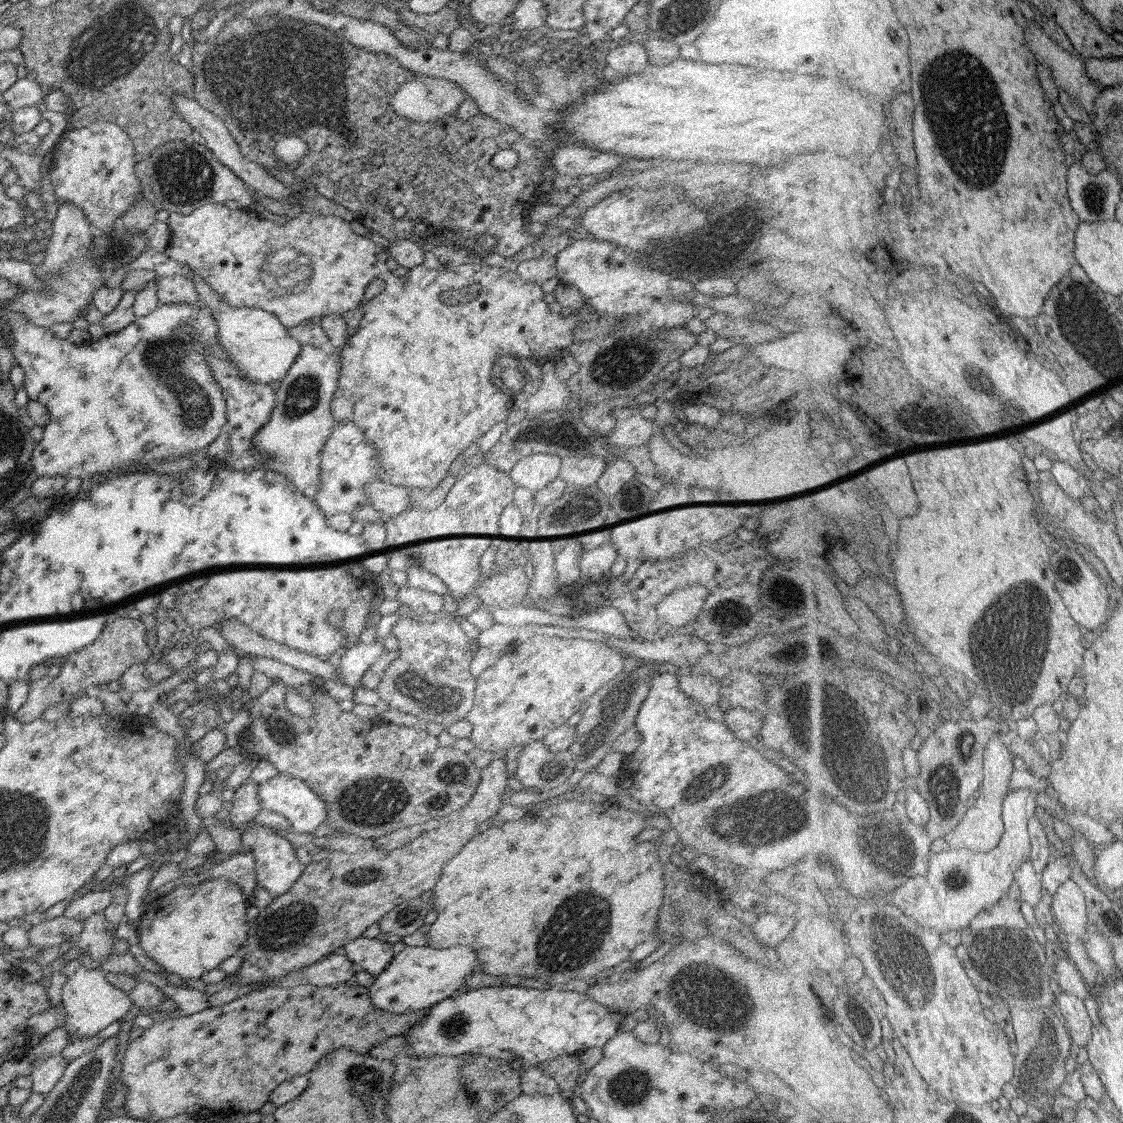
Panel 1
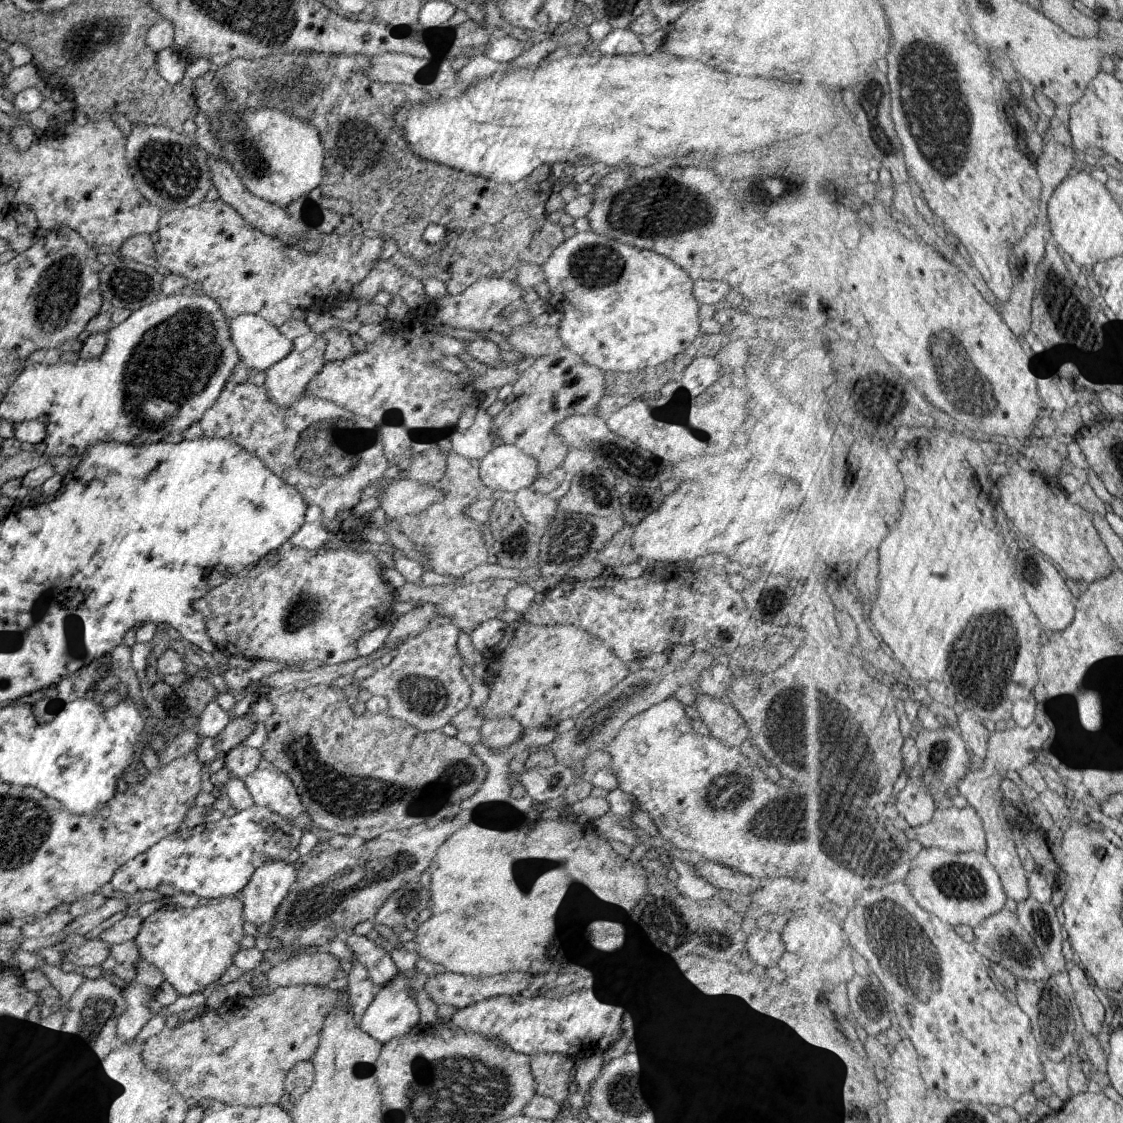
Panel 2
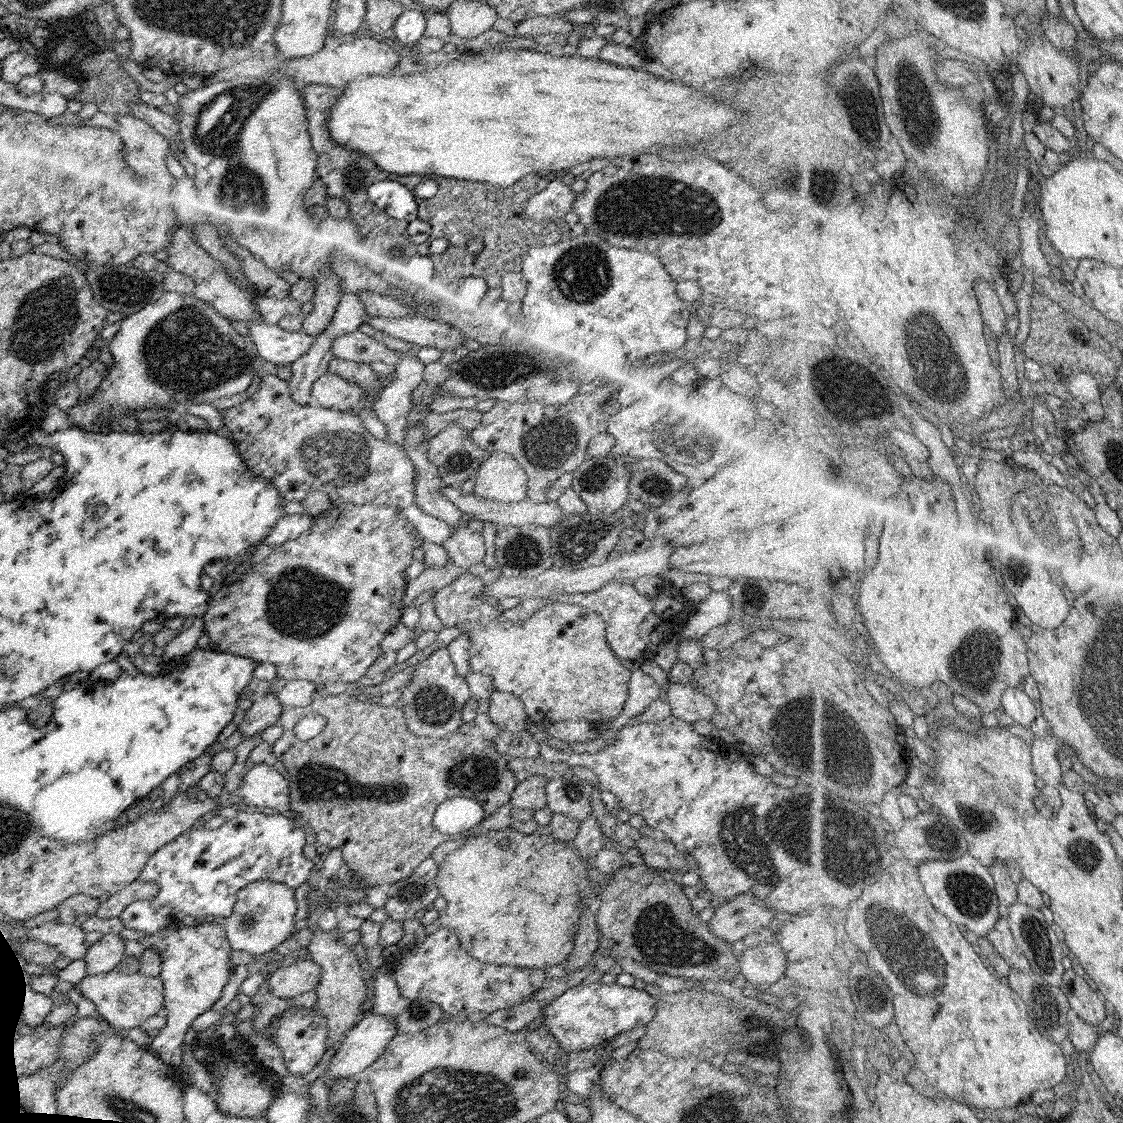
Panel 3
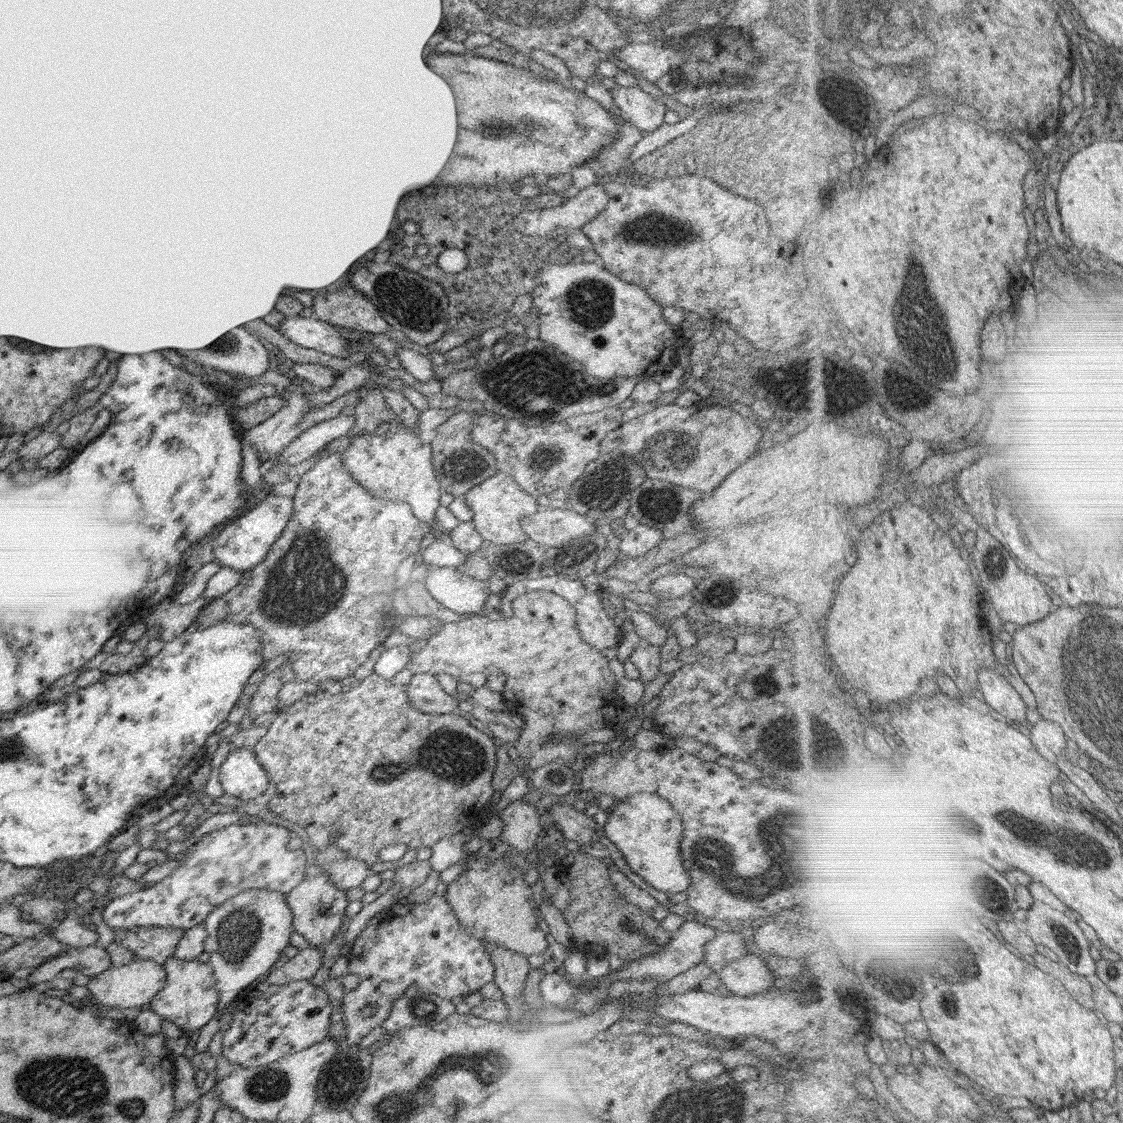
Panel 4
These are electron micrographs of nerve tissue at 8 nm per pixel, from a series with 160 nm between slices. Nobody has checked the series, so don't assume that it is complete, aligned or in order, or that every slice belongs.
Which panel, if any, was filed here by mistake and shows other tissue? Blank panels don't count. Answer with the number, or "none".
none

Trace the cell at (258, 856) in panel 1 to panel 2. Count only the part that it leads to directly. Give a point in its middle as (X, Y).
(269, 885)

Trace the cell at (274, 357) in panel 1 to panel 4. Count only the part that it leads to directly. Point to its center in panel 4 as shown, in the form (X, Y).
(309, 332)

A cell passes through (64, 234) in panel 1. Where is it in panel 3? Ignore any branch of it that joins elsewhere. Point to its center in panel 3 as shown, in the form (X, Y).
(32, 316)

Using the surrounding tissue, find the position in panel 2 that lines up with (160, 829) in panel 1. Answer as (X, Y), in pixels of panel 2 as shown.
(166, 828)

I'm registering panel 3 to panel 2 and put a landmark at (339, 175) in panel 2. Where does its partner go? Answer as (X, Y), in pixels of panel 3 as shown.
(333, 173)

